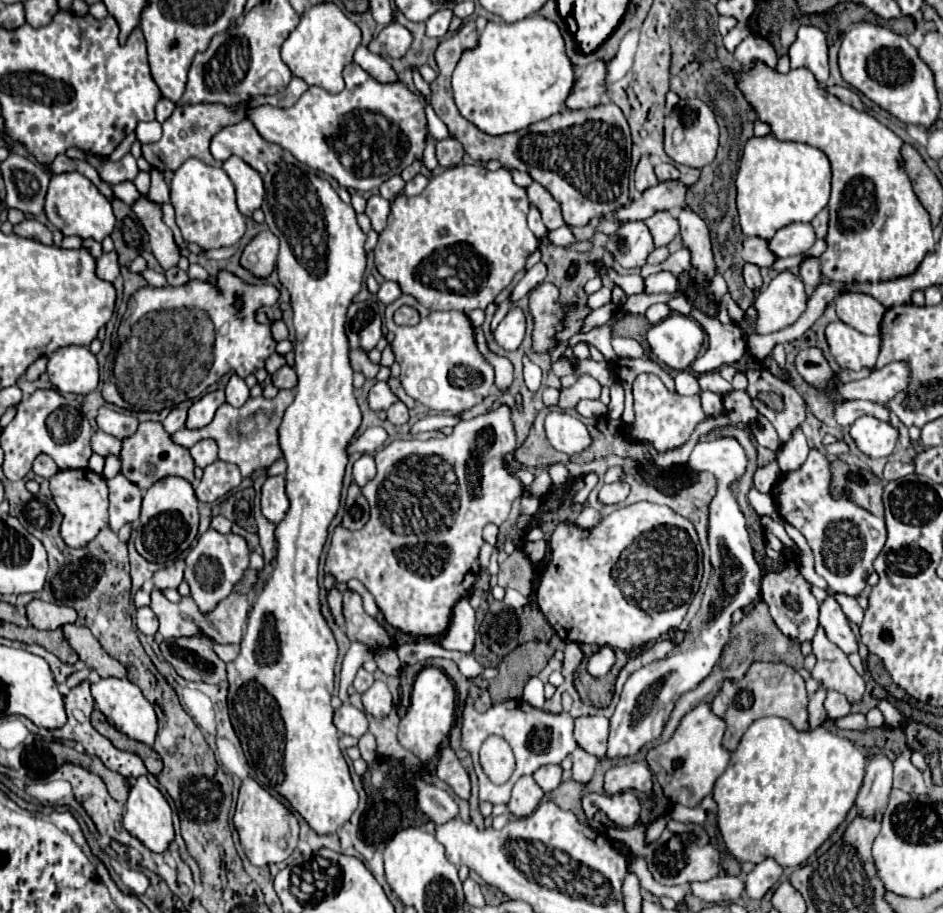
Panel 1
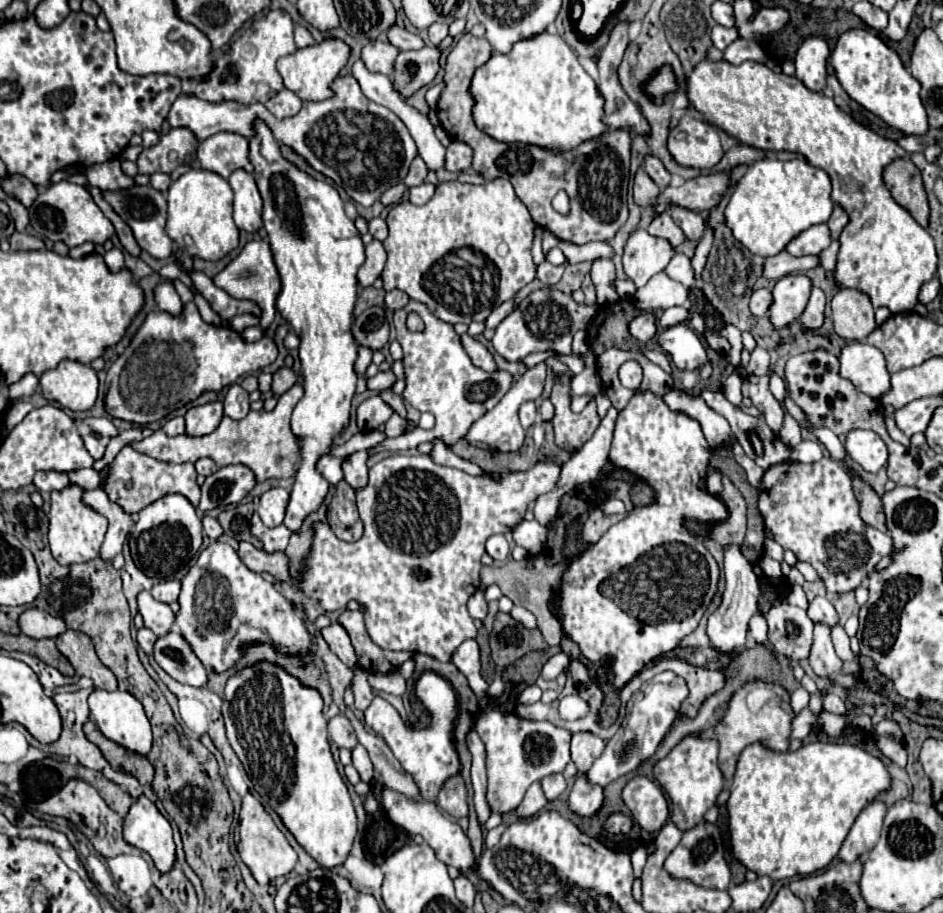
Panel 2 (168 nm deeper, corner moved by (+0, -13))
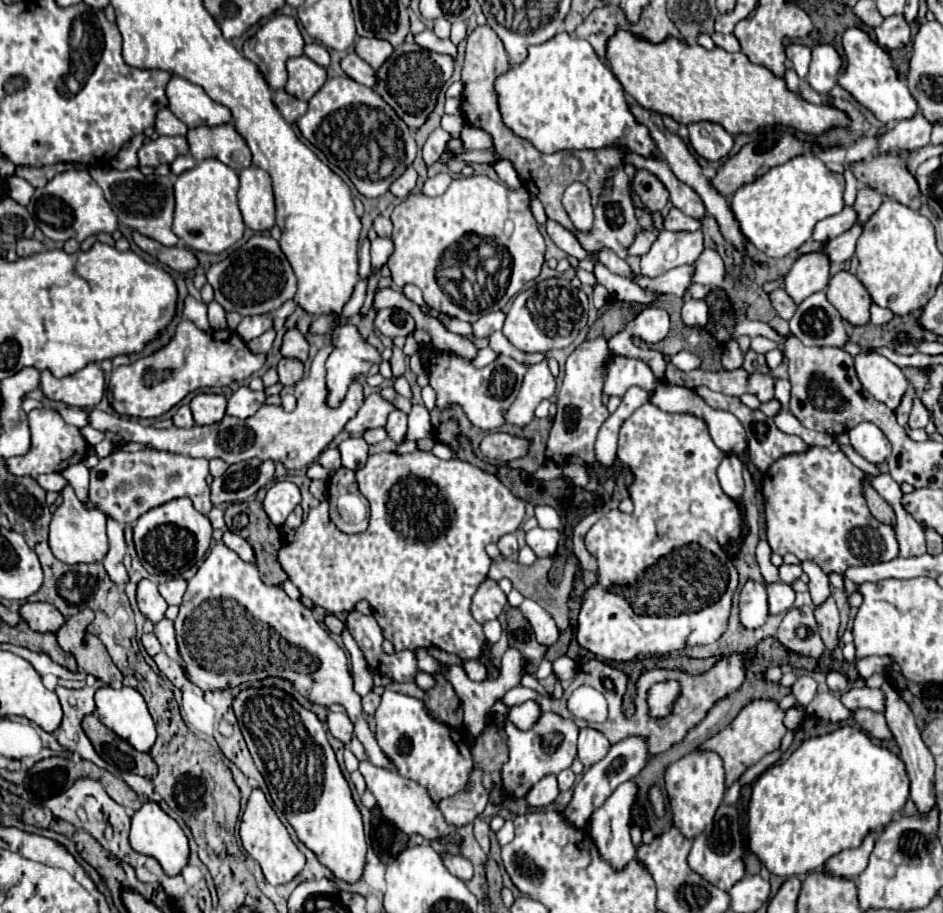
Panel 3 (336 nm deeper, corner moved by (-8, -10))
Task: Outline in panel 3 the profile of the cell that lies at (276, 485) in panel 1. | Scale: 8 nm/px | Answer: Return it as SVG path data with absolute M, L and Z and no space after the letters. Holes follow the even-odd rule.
M276 482L264 498L264 510L272 524L282 526L288 514L300 504L300 490L292 482Z

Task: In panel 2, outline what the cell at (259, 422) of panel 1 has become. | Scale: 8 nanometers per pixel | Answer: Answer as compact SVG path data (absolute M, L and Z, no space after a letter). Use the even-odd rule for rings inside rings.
M296 383L292 389L288 389L280 399L274 411L250 411L244 419L234 421L230 417L224 417L222 423L208 435L202 437L190 437L190 435L176 435L168 437L164 431L156 431L154 435L142 439L142 441L132 441L132 449L146 453L158 461L168 461L168 463L186 463L186 461L198 461L202 457L214 459L218 467L226 467L232 463L242 463L250 467L256 473L258 481L266 479L290 479L296 475L298 463L300 463L300 445L298 437L290 429L290 415L294 405L300 401L304 395L302 383Z

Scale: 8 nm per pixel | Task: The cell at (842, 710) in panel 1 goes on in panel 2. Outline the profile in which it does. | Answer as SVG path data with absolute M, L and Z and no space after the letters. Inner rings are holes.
M826 693L826 697L824 697L824 711L842 715L846 711L846 705L844 705L844 701L836 693Z

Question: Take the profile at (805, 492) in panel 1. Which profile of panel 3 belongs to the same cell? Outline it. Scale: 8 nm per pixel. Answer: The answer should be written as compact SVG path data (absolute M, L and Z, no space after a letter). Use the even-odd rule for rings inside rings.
M810 448L808 452L802 452L802 454L790 454L790 456L782 456L778 458L770 470L766 472L764 480L762 480L762 494L764 494L764 512L766 512L766 522L768 522L768 544L772 548L772 552L784 556L786 552L794 554L796 558L800 560L812 560L816 562L826 574L830 572L838 572L838 574L844 574L846 568L850 566L864 566L864 564L876 564L876 562L888 562L892 558L898 556L898 542L894 538L894 528L892 526L886 526L882 522L878 522L868 506L866 506L866 500L862 496L862 480L864 480L864 472L860 468L856 468L840 450L838 452L828 452L828 448Z

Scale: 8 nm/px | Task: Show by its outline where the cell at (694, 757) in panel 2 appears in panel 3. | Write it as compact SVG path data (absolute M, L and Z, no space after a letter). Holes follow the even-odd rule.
M694 750L690 754L682 756L680 760L672 762L666 768L664 780L666 780L666 790L668 790L672 814L674 814L674 826L680 828L680 832L686 838L692 840L708 825L713 824L714 814L716 814L718 806L722 804L722 798L726 792L722 758L716 752Z

